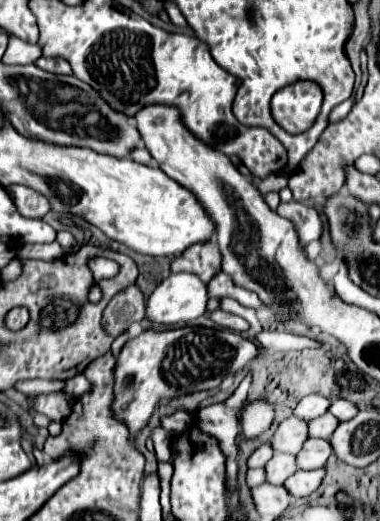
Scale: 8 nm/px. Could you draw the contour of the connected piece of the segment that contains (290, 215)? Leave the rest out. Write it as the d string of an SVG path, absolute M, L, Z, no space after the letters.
M291 200L291 202L281 202L277 206L277 214L295 224L297 234L299 234L299 243L305 255L317 266L320 266L320 237L323 222L321 222L317 210L303 202Z

